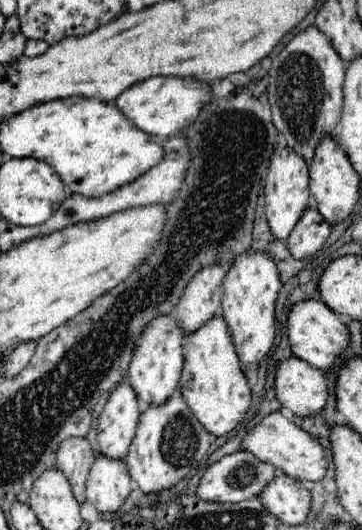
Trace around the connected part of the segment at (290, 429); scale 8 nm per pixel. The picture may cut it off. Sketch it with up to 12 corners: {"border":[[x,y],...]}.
{"border":[[271,413],[242,447],[303,483],[326,477],[325,447]]}

